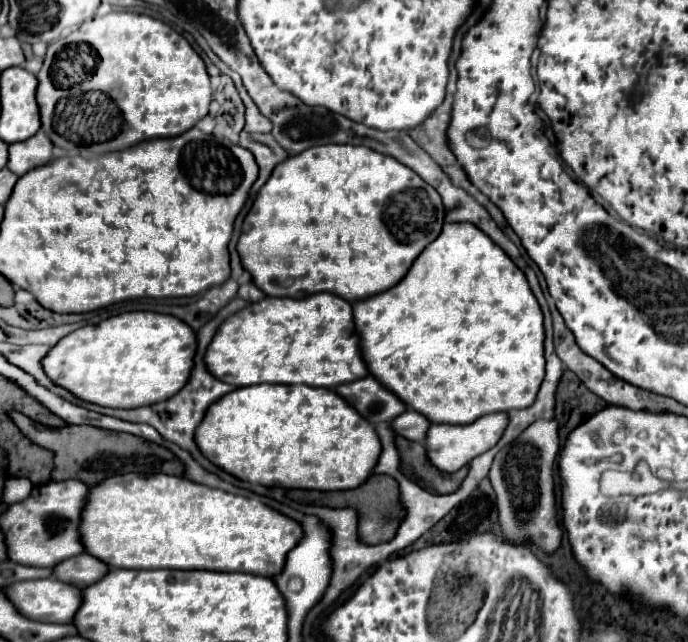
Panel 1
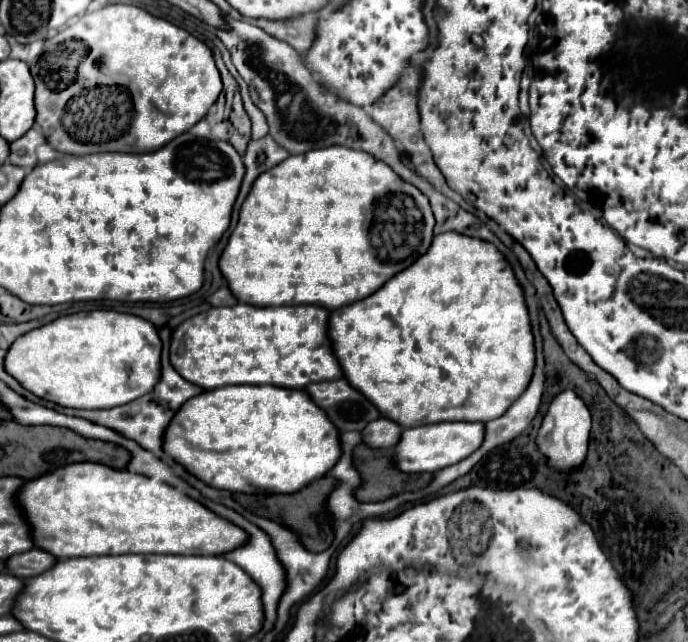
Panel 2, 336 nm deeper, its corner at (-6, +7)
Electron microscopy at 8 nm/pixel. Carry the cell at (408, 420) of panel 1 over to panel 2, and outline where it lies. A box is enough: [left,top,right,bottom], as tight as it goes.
[362,418,402,448]

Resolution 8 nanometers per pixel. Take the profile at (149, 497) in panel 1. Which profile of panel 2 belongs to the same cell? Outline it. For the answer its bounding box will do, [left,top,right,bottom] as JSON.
[18,462,248,558]

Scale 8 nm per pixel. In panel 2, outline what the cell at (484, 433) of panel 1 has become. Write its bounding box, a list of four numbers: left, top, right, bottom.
[394,422,484,472]

